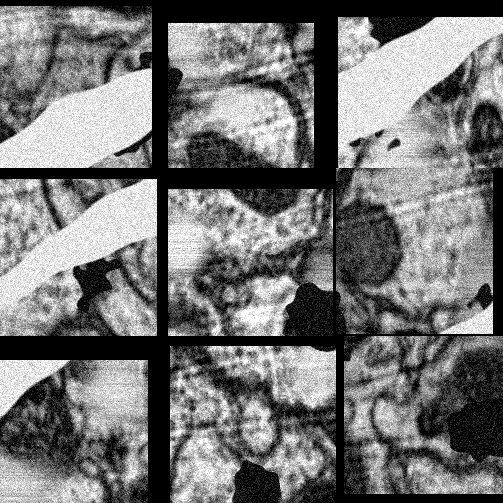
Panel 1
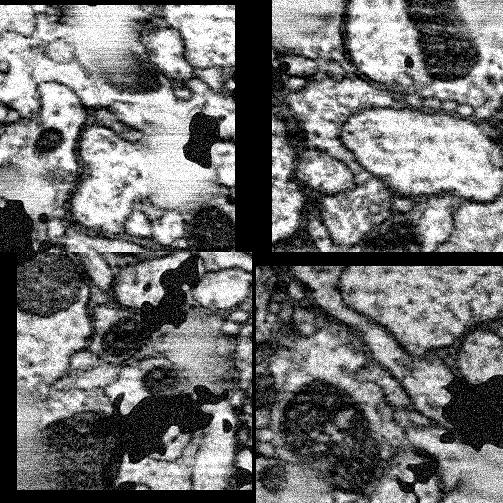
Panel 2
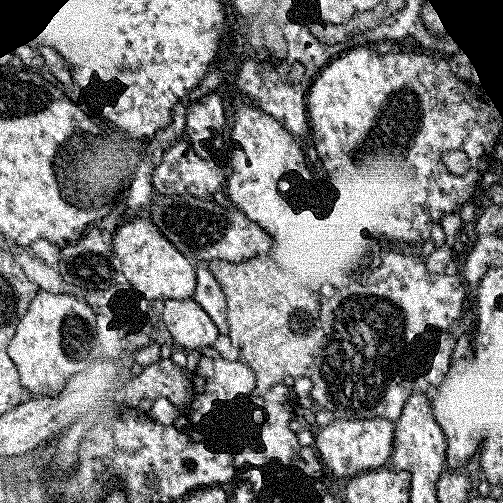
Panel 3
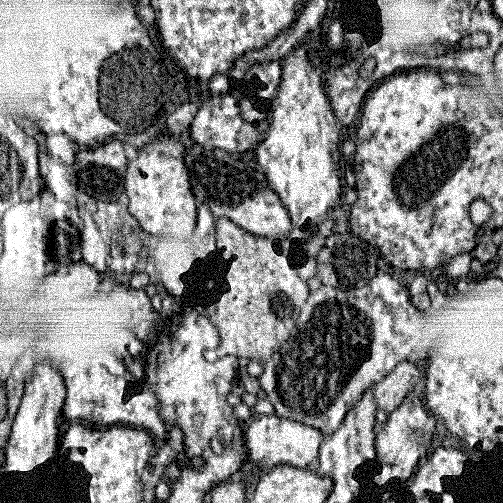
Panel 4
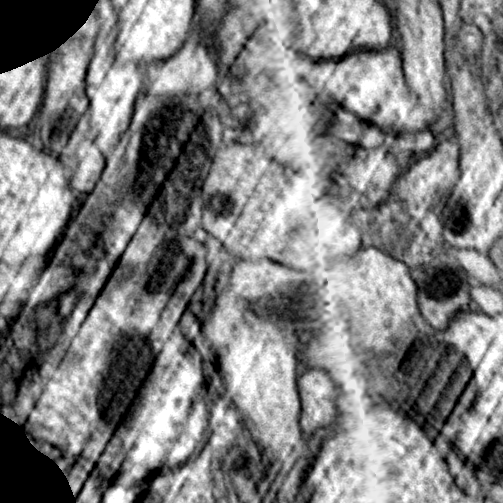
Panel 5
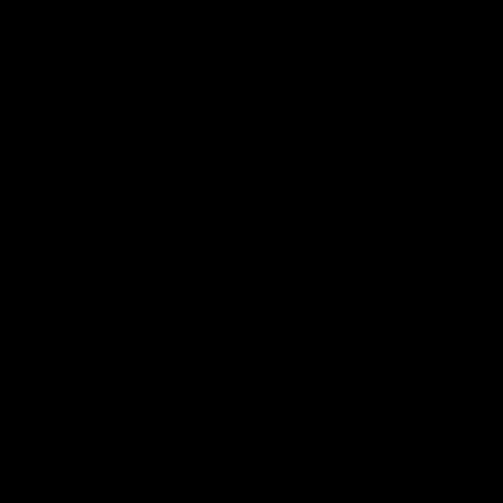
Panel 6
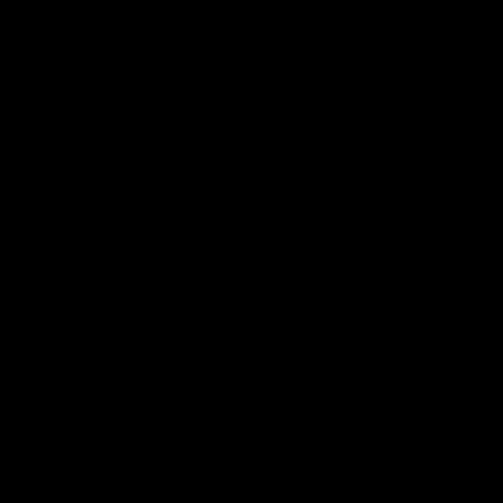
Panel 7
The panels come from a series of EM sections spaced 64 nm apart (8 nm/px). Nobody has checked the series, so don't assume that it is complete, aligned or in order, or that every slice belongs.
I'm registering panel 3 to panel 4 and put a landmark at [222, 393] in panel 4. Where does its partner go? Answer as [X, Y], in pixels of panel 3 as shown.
[278, 424]

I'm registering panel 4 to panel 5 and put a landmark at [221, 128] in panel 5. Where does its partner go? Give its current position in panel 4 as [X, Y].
[259, 379]

